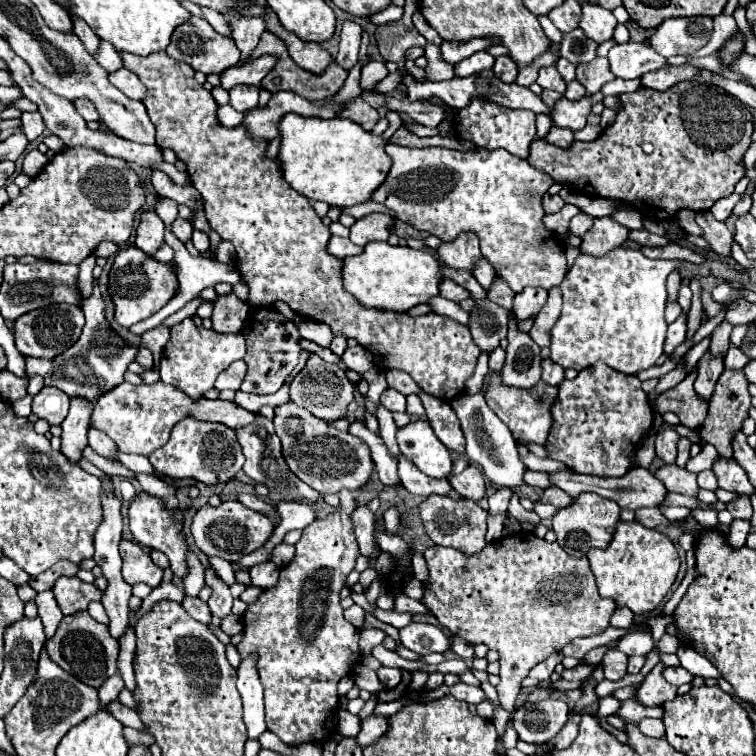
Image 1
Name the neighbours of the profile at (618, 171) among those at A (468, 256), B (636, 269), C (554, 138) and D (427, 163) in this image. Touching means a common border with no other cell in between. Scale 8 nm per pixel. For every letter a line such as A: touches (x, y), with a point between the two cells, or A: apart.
A: apart
B: apart
C: touches (558, 146)
D: touches (540, 170)

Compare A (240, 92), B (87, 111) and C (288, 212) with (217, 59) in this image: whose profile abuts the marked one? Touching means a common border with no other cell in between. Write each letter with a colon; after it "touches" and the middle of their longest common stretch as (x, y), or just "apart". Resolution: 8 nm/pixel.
A: apart
B: apart
C: touches (179, 61)

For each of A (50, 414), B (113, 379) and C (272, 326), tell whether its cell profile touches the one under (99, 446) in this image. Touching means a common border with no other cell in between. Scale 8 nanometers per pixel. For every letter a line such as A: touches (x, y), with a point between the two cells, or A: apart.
A: apart
B: apart
C: apart

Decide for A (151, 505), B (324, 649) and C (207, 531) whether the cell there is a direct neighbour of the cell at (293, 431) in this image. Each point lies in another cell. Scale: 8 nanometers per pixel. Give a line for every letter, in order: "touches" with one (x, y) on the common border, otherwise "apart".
A: apart
B: touches (345, 489)
C: apart

